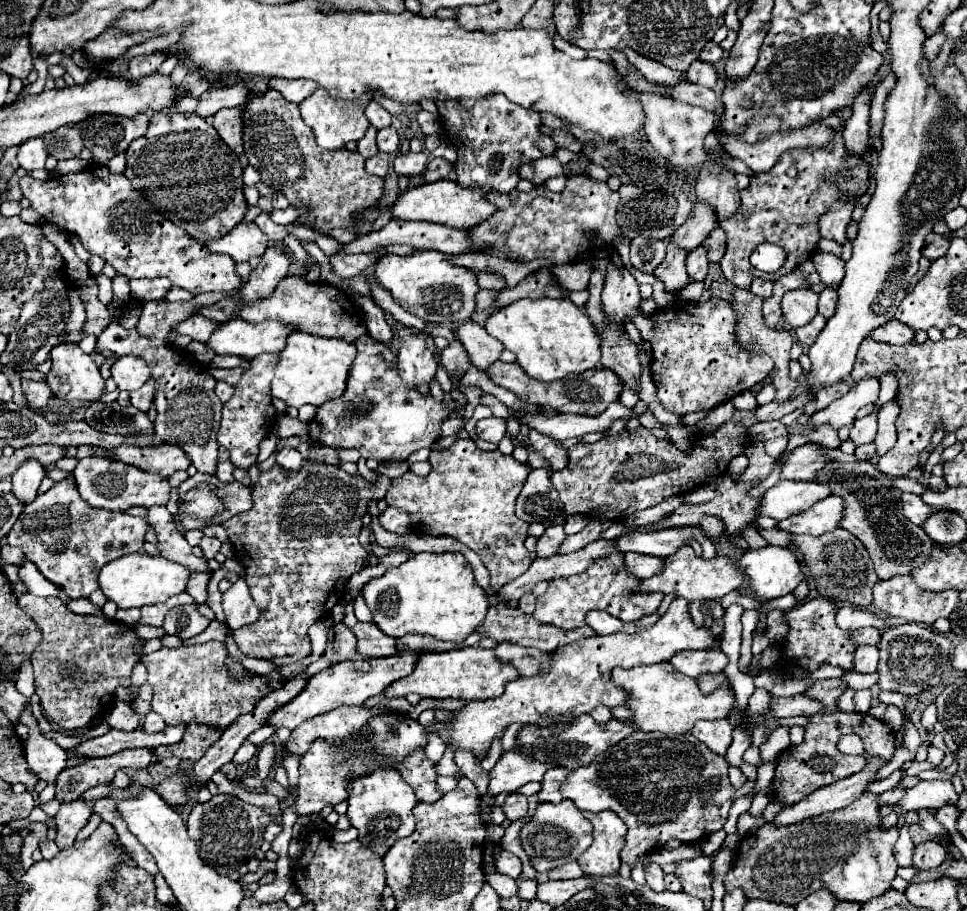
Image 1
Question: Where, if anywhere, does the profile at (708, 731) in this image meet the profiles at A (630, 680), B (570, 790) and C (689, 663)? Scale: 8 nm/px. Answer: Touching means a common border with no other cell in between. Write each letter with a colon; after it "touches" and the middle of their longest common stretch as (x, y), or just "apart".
A: touches (707, 719)
B: touches (706, 745)
C: apart

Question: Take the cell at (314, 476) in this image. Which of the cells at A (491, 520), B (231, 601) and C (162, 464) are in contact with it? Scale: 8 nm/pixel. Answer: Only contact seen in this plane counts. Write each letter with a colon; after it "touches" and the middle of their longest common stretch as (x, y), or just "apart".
A: touches (388, 488)
B: touches (255, 606)
C: apart

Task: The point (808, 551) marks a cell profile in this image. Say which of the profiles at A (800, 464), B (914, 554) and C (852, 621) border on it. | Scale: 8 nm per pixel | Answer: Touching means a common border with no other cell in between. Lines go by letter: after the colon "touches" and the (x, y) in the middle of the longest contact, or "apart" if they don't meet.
A: apart
B: touches (864, 547)
C: touches (855, 606)

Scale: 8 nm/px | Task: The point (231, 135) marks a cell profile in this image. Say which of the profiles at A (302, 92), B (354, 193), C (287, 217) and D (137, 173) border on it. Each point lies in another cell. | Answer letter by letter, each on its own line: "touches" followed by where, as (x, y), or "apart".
A: apart
B: touches (242, 130)
C: apart
D: touches (223, 140)

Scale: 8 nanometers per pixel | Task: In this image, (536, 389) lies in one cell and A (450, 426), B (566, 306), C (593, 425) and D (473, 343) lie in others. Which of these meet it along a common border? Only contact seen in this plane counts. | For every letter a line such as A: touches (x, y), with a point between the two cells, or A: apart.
A: apart
B: touches (556, 378)
C: touches (584, 414)
D: touches (491, 365)

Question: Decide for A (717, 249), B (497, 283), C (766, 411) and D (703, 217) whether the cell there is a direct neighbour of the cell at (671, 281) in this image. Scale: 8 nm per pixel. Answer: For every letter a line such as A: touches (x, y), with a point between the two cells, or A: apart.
A: apart
B: apart
C: apart
D: touches (678, 246)

